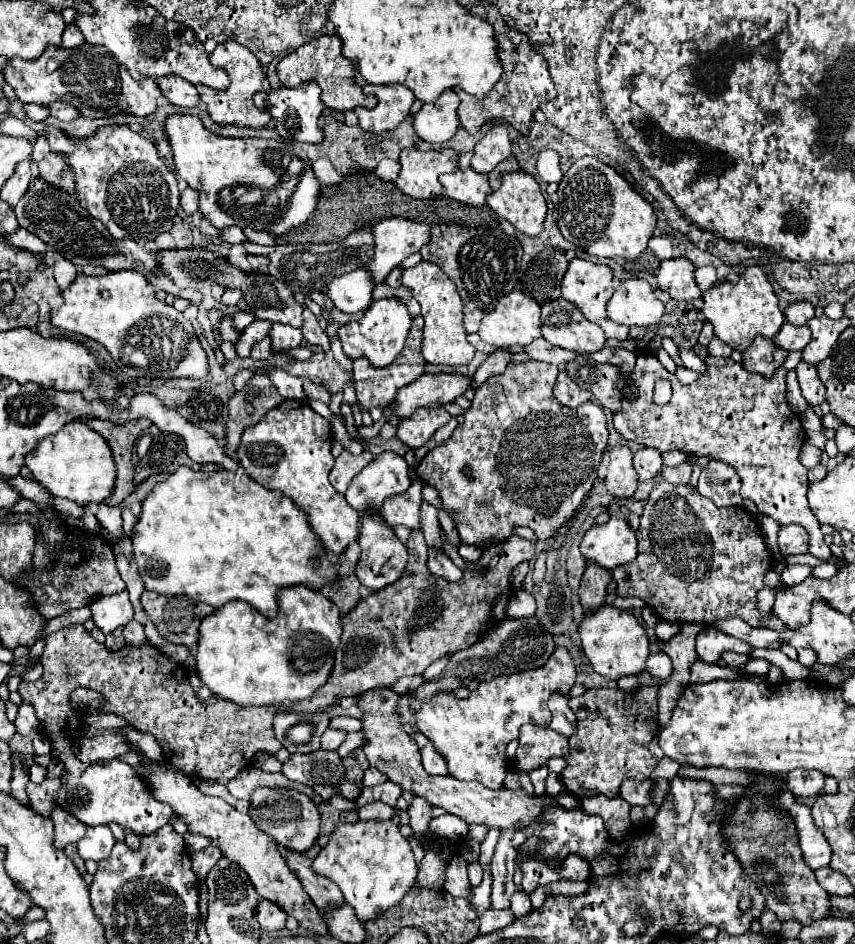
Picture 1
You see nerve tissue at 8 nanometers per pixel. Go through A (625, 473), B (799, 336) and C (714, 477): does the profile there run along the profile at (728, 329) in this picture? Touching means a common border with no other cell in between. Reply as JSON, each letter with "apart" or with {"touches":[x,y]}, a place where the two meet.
{"A":"apart","B":{"touches":[779,330]},"C":"apart"}

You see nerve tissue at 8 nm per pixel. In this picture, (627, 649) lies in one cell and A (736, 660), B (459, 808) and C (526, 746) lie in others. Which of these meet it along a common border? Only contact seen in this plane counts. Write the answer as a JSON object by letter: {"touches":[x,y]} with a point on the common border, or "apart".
{"A":"apart","B":"apart","C":"apart"}

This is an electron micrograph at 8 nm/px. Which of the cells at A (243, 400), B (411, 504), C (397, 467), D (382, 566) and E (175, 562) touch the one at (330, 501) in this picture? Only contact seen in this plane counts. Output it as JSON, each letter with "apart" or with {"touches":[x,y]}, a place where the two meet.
{"A":{"touches":[257,422]},"B":"apart","C":{"touches":[350,504]},"D":{"touches":[359,526]},"E":{"touches":[293,503]}}

